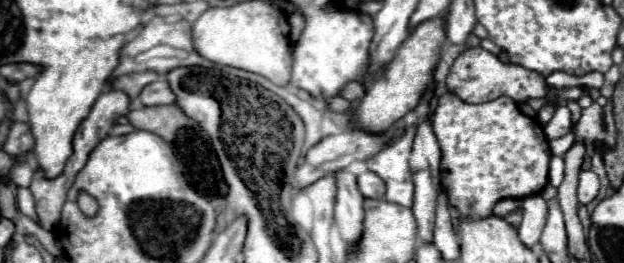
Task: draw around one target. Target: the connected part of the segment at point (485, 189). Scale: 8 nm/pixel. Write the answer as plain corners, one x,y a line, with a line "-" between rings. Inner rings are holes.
447,92
439,98
439,106
431,118
433,122
433,132
437,136
437,142
441,149
441,183
448,195
449,204
455,207
461,216
471,216
471,218
487,218
491,216
493,212
493,206
503,200
503,198
525,198
525,196
531,196
531,194
537,194
541,192
545,186
547,186
547,172
549,172
549,162
551,158
551,152
547,138
545,138
543,127
537,124
533,118
523,114
519,110
519,106
511,100
511,98
497,98
497,100
491,100
491,102
485,102
485,104
467,104
463,100
459,100
455,94

